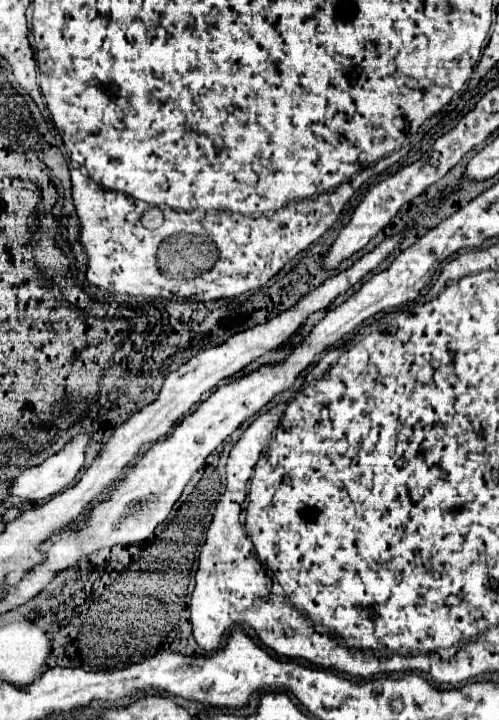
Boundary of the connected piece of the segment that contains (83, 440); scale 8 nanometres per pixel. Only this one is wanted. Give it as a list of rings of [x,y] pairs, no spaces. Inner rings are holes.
[[[80,434],[56,456],[50,456],[44,464],[22,470],[22,474],[10,486],[12,496],[28,502],[44,502],[50,496],[66,490],[82,468],[88,442],[90,436]]]

